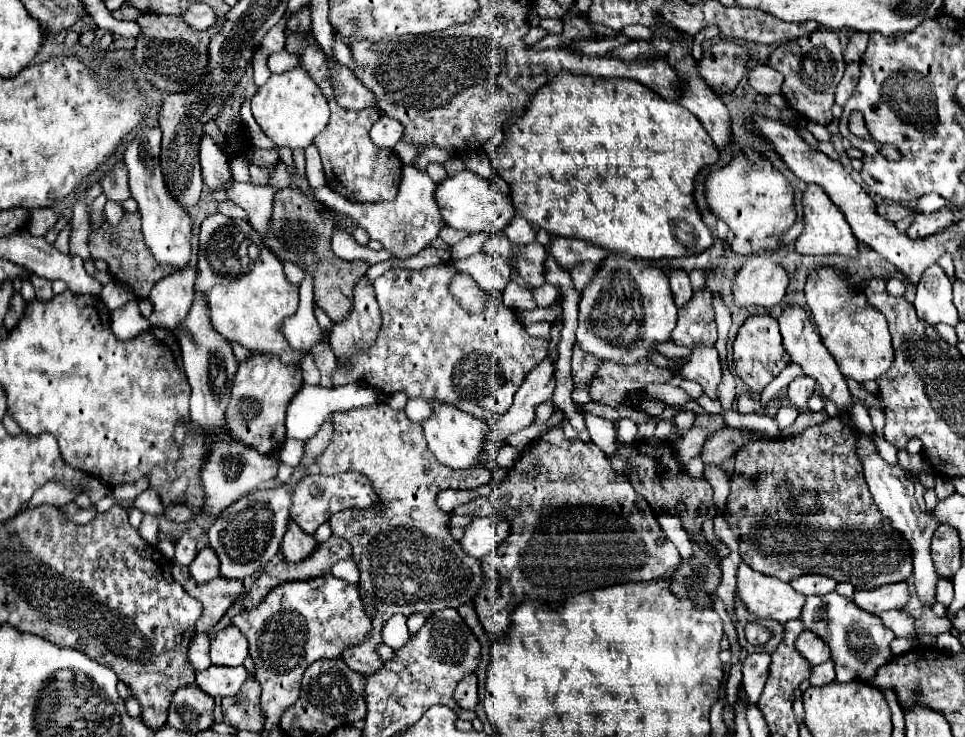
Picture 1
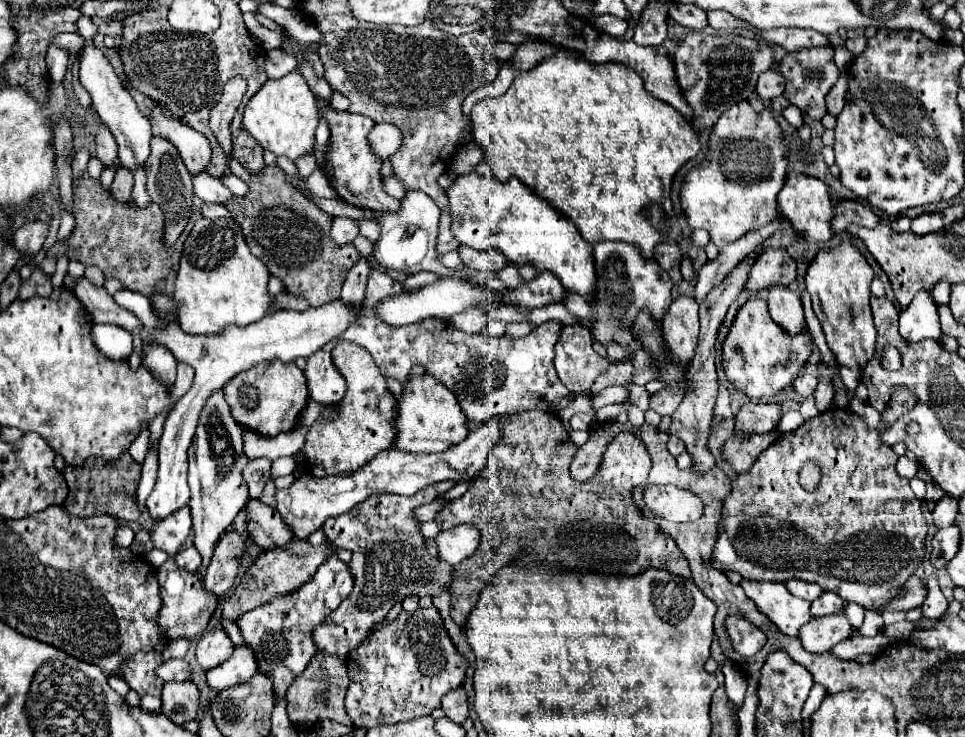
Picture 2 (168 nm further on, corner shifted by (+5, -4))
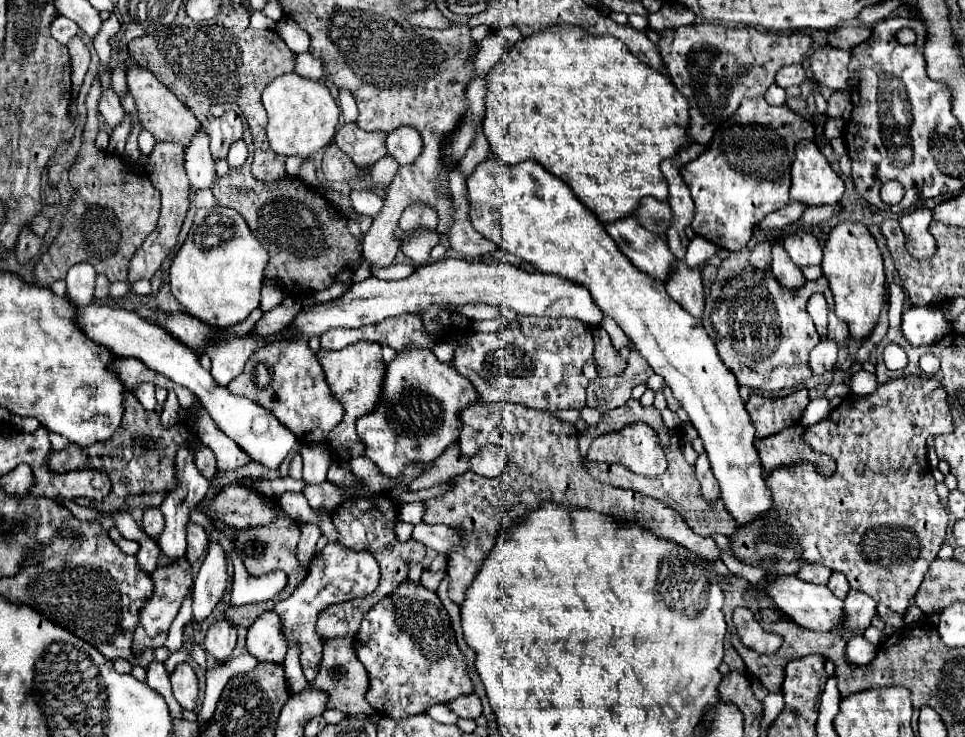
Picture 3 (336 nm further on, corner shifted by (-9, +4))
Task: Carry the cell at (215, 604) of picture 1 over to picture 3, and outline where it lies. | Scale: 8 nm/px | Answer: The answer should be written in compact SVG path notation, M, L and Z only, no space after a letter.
M178 563L178 567L162 567L156 569L152 575L154 581L154 593L150 599L144 601L142 609L140 609L140 623L134 631L134 653L140 653L144 647L150 649L158 649L166 643L168 637L168 629L174 621L174 617L178 615L178 609L182 605L182 601L186 599L186 595L190 595L192 589L192 571L190 571L190 563Z

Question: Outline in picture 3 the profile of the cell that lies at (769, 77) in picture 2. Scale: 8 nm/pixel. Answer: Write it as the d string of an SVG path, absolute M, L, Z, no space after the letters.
M802 65L782 67L782 71L778 71L778 75L776 75L776 83L784 89L790 85L800 85L804 79L806 79L806 71Z

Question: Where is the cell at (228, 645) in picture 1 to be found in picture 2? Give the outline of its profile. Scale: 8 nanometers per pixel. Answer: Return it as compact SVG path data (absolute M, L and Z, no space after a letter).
M224 629L202 633L196 647L196 659L202 665L202 669L214 669L222 665L232 657L232 653L234 653L234 643L230 641Z

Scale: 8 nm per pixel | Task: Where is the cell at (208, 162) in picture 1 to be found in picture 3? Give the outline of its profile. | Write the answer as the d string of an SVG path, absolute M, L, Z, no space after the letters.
M130 67L126 71L126 79L128 79L128 89L134 97L136 109L138 109L138 119L140 119L140 127L150 131L154 135L156 141L176 141L176 143L186 143L186 139L190 139L190 131L194 131L194 127L200 127L200 121L192 115L192 111L176 99L174 93L168 91L168 87L164 83L160 83L148 69L144 67Z

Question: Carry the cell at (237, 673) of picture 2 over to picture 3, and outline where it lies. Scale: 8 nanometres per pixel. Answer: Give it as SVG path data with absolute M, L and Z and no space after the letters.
M276 611L262 613L254 625L248 627L246 647L254 657L258 657L258 661L282 663L288 647L286 635L282 631L282 621Z

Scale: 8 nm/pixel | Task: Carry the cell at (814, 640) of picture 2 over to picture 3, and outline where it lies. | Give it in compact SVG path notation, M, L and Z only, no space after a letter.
M850 589L846 595L846 615L850 615L850 623L846 623L846 627L842 629L864 631L866 627L870 627L870 621L876 615L876 601L864 591Z

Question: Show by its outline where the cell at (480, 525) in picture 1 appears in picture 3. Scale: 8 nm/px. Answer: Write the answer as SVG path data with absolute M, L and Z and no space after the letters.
M418 523L414 527L412 539L434 549L434 551L438 551L438 553L448 553L450 547L454 547L454 543L458 543L458 537L450 527L426 525L426 523Z

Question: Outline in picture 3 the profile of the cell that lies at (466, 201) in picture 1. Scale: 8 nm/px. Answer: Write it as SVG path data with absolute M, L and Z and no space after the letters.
M486 159L474 169L466 185L470 195L470 219L476 231L480 231L496 247L518 255L526 263L532 263L538 271L584 285L592 293L592 299L602 309L602 313L612 317L620 325L620 329L630 337L636 351L672 389L674 397L688 413L690 423L698 429L698 437L704 443L712 473L720 485L720 497L726 511L730 511L730 515L734 517L736 525L744 527L754 519L762 519L770 511L770 507L774 507L774 501L754 445L756 429L744 401L738 395L734 373L722 363L716 345L702 323L694 319L686 309L682 309L674 299L670 299L670 295L666 295L662 281L652 279L650 275L636 269L616 247L614 239L610 239L604 225L598 223L598 217L590 209L582 207L570 187L566 187L566 183L562 183L558 177L550 175L540 163L528 159L518 165L504 165L502 161Z

